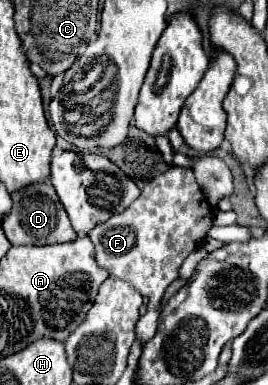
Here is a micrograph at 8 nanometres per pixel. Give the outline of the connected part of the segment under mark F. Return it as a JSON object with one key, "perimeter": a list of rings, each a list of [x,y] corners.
{"perimeter":[[[173,165],[163,175],[151,179],[125,211],[115,213],[111,219],[99,223],[87,233],[95,245],[95,259],[99,267],[107,269],[111,277],[131,283],[149,299],[149,313],[139,319],[135,329],[137,341],[141,345],[155,337],[159,301],[169,283],[177,279],[185,257],[203,241],[211,221],[213,211],[197,185],[193,171],[189,167]]]}

